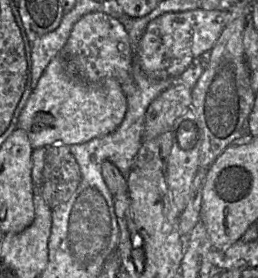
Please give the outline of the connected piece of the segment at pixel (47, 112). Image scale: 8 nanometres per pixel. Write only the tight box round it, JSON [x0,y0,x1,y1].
[17,54,127,149]

